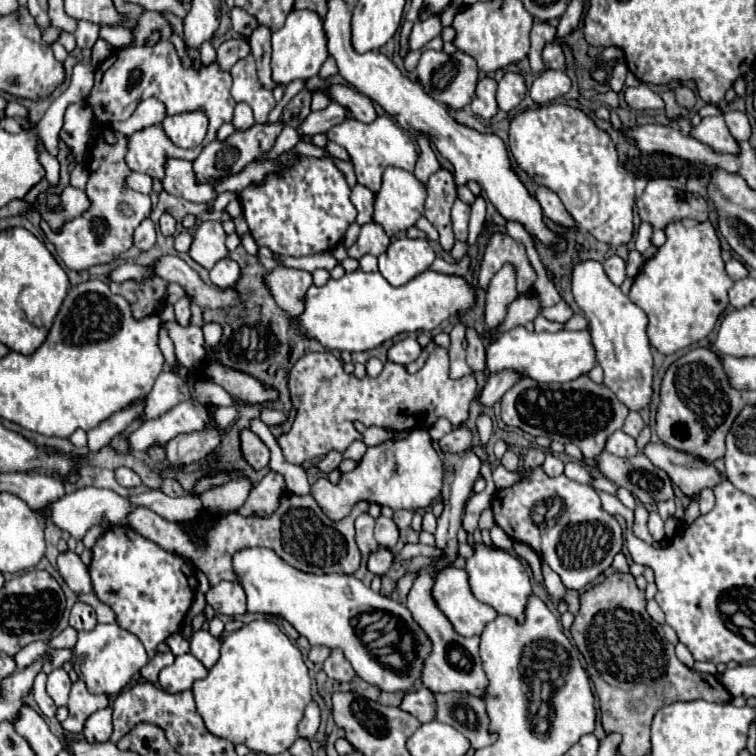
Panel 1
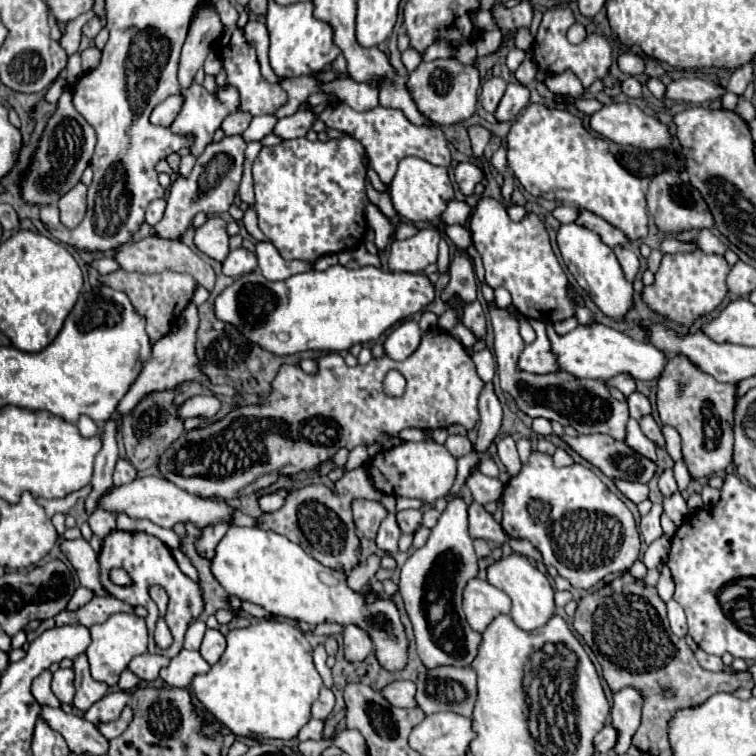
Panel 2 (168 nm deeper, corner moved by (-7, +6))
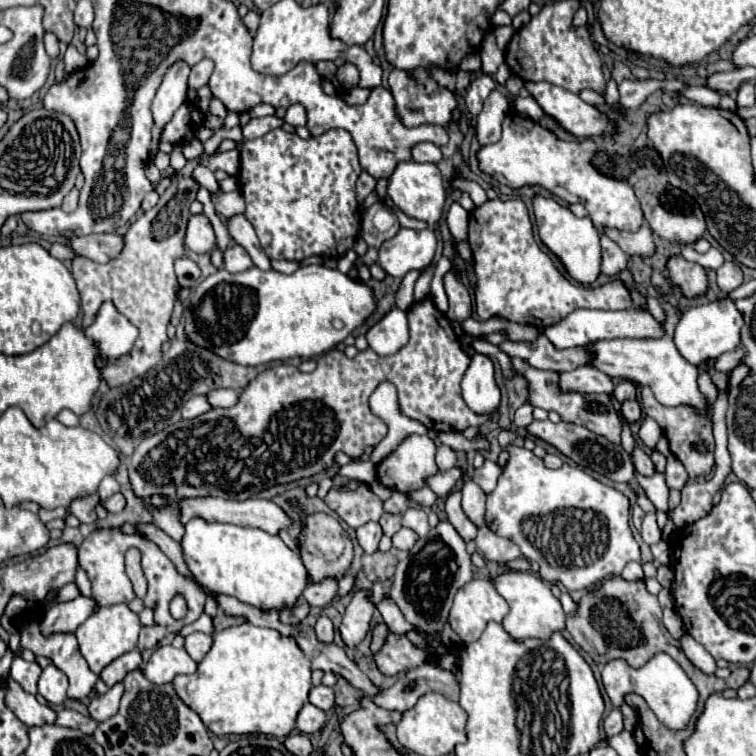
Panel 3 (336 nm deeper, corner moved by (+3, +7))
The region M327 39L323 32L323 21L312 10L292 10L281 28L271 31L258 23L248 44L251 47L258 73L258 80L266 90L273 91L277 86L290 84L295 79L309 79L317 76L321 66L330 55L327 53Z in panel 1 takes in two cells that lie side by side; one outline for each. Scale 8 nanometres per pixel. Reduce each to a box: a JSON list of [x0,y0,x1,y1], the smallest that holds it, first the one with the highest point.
[[270,10,330,84],[248,23,280,91]]

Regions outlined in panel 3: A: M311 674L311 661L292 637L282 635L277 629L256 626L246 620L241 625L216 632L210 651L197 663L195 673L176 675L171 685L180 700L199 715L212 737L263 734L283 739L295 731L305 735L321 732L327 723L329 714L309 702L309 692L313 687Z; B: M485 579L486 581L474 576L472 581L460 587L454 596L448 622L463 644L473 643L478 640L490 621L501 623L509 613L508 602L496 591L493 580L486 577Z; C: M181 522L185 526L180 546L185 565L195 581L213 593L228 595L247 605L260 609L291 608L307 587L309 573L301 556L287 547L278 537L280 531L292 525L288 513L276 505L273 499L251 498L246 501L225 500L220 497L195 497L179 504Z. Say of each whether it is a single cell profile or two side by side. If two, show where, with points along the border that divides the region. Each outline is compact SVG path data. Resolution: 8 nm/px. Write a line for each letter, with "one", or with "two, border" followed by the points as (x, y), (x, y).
A: two, border (308, 702), (297, 713), (294, 728), (296, 730)
B: one
C: two, border (183, 524), (191, 516), (201, 516), (209, 521), (232, 522), (261, 528), (277, 535)

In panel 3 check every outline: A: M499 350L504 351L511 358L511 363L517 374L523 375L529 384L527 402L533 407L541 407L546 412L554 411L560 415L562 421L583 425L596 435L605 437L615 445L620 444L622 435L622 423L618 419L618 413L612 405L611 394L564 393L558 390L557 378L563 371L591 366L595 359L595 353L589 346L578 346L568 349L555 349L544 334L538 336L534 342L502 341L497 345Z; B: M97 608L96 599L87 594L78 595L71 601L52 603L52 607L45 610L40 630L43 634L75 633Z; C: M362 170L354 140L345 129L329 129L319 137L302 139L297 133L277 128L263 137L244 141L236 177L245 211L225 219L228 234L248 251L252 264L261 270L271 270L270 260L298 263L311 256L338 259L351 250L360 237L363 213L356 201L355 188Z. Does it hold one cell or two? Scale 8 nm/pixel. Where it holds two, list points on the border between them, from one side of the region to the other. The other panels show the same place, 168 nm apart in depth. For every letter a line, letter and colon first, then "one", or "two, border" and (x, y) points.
A: two, border (511, 358), (518, 356), (536, 368), (554, 370), (558, 374)
B: one
C: two, border (243, 214), (253, 227), (261, 248), (271, 259)

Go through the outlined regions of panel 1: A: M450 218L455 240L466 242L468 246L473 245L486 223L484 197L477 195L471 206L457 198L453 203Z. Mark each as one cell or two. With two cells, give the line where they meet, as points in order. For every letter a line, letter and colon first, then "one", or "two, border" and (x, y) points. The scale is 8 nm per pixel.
A: two, border (470, 206), (468, 225), (466, 227), (466, 241)

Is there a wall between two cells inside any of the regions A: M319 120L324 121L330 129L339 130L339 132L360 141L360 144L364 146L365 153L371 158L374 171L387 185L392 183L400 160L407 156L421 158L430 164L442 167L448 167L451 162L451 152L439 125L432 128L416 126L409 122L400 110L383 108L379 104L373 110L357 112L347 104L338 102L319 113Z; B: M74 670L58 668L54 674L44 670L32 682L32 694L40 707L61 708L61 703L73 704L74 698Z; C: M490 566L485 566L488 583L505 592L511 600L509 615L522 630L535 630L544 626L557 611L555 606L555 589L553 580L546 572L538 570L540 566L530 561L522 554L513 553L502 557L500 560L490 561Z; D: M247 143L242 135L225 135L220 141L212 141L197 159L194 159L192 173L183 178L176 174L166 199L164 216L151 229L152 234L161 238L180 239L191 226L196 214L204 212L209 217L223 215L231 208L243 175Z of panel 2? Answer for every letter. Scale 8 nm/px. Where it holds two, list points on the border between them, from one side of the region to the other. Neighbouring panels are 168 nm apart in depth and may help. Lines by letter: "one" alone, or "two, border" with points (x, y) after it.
A: one
B: two, border (53, 674), (50, 685), (51, 691), (60, 703)
C: one
D: one

